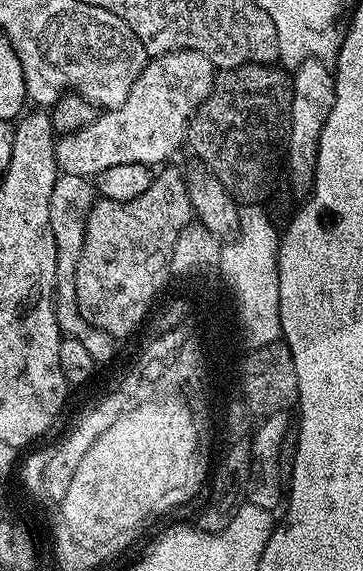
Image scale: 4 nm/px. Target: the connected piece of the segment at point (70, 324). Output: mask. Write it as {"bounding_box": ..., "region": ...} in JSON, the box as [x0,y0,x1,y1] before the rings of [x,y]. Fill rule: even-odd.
{"bounding_box":[51,174,118,365],"region":[[[75,174],[58,175],[55,186],[51,190],[51,234],[55,234],[55,318],[59,322],[65,336],[75,338],[75,342],[86,348],[91,354],[94,365],[105,364],[117,352],[118,341],[111,334],[91,326],[87,318],[79,310],[79,302],[75,294],[75,270],[79,262],[79,254],[83,252],[83,238],[89,211],[93,208],[95,188],[88,176]]]}

